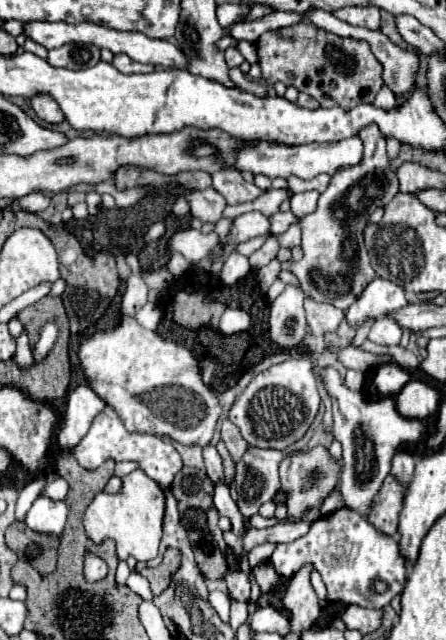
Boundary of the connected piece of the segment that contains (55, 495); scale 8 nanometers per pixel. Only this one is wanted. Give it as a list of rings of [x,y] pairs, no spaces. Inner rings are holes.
[[[57,478],[55,482],[51,482],[43,488],[43,494],[49,494],[49,498],[53,498],[53,500],[63,500],[67,496],[67,490],[69,490],[67,482],[63,478]]]

